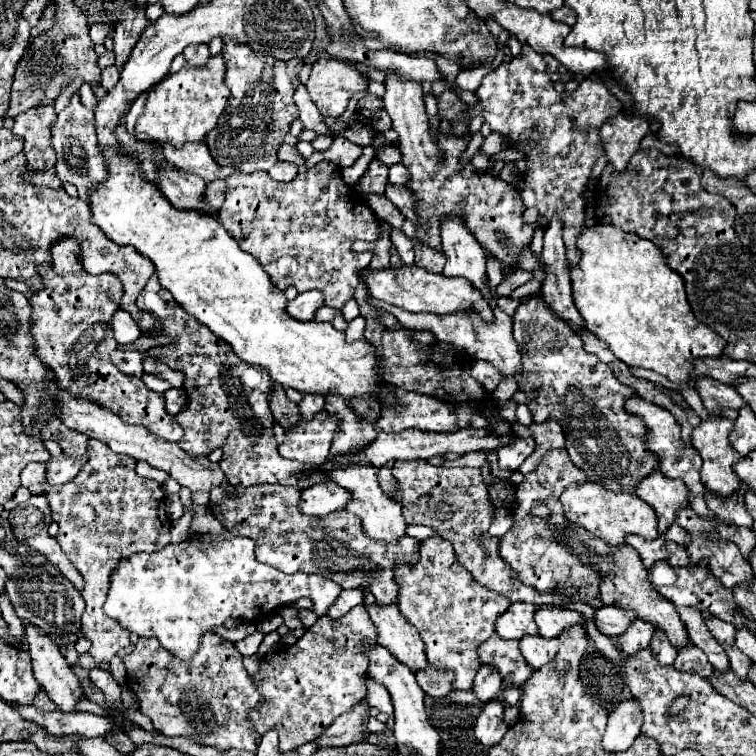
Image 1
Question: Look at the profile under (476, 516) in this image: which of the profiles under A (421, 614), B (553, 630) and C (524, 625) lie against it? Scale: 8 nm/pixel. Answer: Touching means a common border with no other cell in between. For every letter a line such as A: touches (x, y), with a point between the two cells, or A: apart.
A: touches (469, 572)
B: touches (551, 604)
C: touches (525, 602)

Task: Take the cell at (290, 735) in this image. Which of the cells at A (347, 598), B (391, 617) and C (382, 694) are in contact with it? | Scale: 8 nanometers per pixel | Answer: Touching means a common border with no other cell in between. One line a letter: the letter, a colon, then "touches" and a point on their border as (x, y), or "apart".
A: touches (345, 614)
B: touches (371, 621)
C: touches (364, 684)

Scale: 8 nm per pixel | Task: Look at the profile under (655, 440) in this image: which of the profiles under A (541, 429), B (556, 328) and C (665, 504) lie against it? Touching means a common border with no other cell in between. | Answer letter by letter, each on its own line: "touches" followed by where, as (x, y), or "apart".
A: apart
B: touches (645, 429)
C: touches (680, 480)

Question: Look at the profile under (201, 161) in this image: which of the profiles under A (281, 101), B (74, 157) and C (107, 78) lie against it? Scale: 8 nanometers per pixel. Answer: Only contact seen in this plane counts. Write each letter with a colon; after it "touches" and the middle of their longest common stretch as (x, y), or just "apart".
A: touches (210, 154)
B: apart
C: apart

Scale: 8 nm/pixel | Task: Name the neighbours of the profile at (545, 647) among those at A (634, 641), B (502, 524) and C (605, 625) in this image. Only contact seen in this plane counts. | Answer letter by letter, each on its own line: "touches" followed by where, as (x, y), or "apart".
A: apart
B: apart
C: apart

